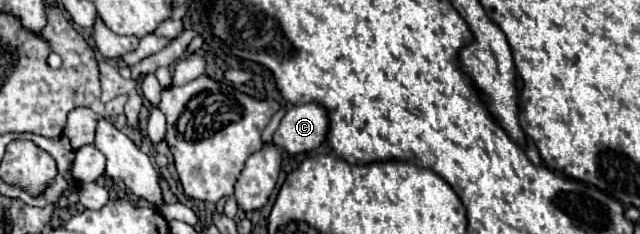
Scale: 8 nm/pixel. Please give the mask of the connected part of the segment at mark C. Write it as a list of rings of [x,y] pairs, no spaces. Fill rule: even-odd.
[[[317,104],[291,106],[273,134],[273,144],[289,154],[315,150],[325,142],[329,120]]]

